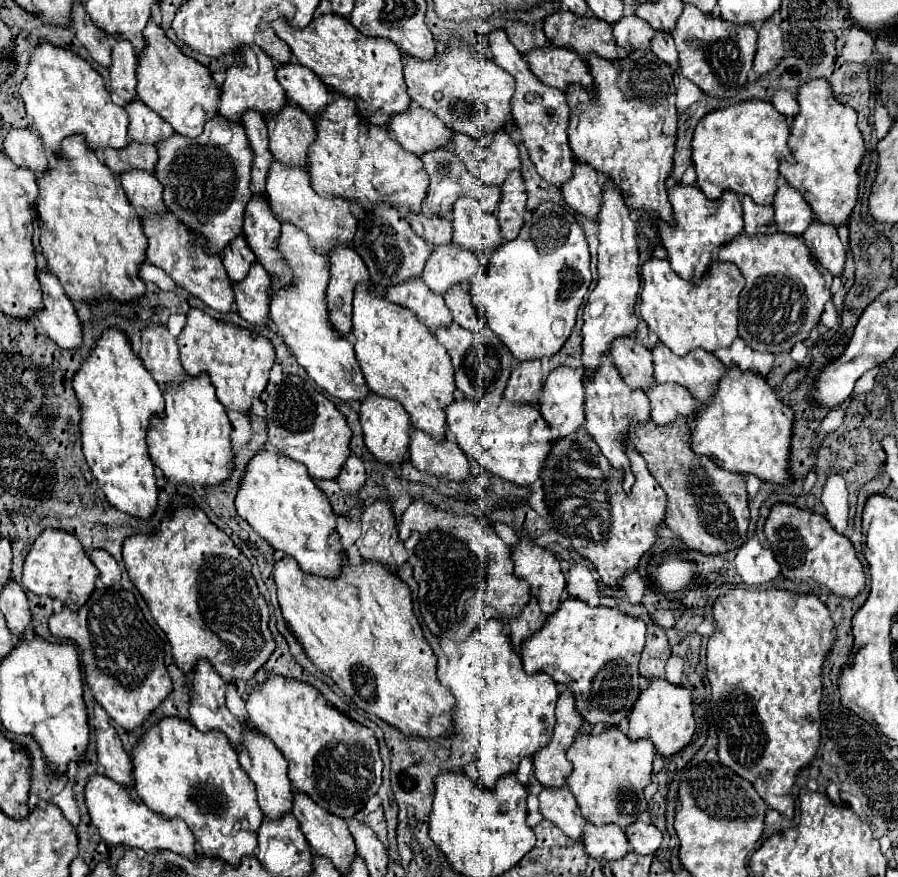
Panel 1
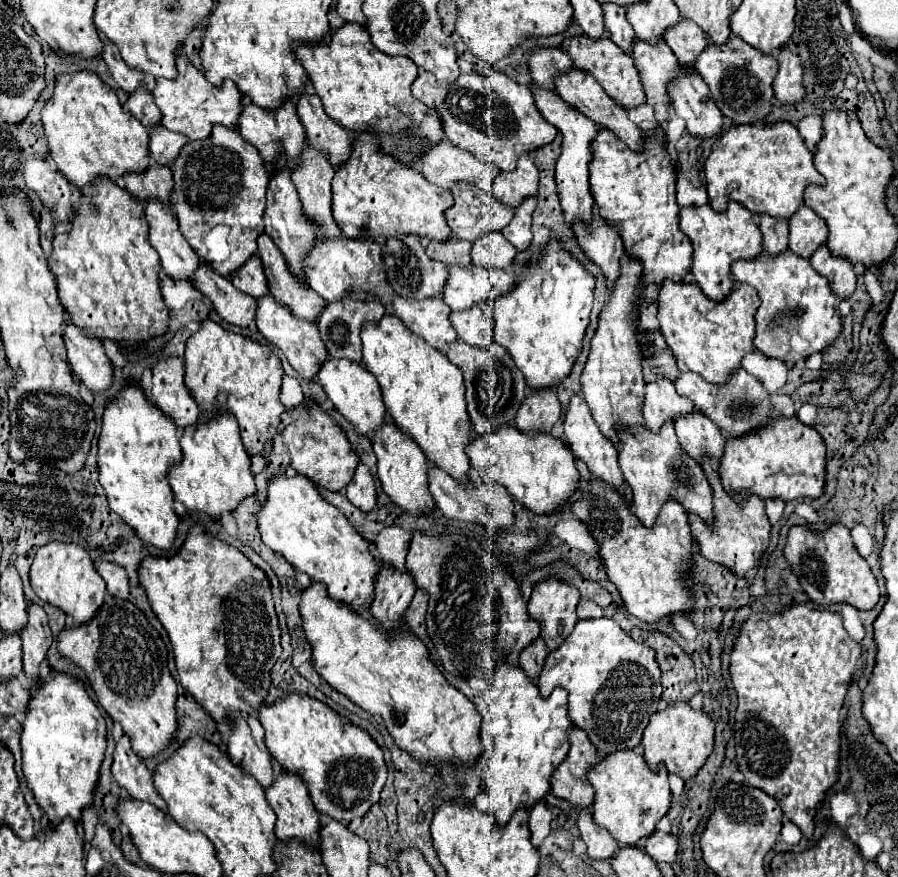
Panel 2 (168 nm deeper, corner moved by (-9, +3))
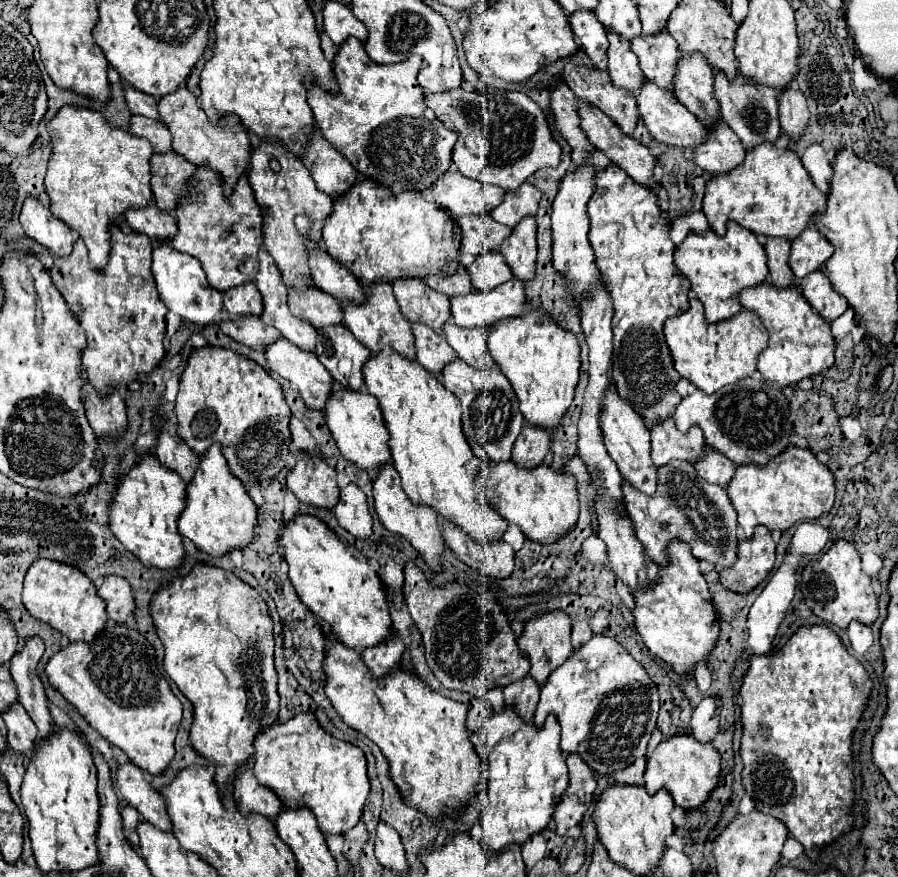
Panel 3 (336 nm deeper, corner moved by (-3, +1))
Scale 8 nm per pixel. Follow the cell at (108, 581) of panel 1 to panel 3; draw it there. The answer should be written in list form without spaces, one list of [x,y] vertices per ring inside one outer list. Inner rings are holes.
[[[106,576],[104,584],[98,590],[98,596],[106,602],[108,618],[116,624],[130,626],[134,622],[134,596],[130,584],[120,576]]]

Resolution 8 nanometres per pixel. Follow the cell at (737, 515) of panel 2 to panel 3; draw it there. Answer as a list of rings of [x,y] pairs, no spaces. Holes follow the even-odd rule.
[[[756,528],[754,538],[740,542],[738,560],[734,568],[720,572],[724,588],[746,594],[754,590],[774,568],[776,544],[766,528]]]

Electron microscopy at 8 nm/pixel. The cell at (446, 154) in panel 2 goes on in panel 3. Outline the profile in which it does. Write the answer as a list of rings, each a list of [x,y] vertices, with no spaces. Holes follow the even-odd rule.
[[[454,170],[442,176],[442,180],[438,180],[438,184],[434,184],[434,190],[430,188],[428,194],[454,220],[472,214],[488,216],[504,200],[502,188],[478,184],[474,180],[464,180],[464,176]]]

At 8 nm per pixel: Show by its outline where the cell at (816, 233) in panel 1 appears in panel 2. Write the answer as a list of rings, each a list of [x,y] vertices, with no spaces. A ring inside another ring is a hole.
[[[822,244],[810,258],[810,264],[816,272],[828,276],[832,290],[840,298],[848,298],[856,288],[856,272],[848,258],[834,256],[826,244]]]

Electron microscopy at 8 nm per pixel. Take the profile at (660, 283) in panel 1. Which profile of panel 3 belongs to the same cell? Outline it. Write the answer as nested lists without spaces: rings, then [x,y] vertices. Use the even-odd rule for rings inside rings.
[[[698,298],[690,300],[688,312],[674,316],[664,326],[664,336],[674,358],[674,368],[686,380],[706,394],[714,394],[722,386],[736,384],[756,372],[756,360],[768,344],[768,332],[754,312],[742,308],[740,314],[726,322],[708,324],[704,320],[704,308]]]

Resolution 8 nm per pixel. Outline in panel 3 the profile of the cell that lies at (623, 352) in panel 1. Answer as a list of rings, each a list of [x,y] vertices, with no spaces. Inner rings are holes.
[[[672,418],[652,426],[652,462],[660,468],[670,460],[696,462],[704,454],[704,436],[700,428],[692,428],[688,434],[678,432]]]

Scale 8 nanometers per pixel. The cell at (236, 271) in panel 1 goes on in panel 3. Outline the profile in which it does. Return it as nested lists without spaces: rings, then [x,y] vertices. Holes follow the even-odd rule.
[[[254,282],[240,284],[224,292],[224,310],[230,320],[238,320],[242,316],[260,316],[262,314],[262,296],[258,296],[258,288]]]

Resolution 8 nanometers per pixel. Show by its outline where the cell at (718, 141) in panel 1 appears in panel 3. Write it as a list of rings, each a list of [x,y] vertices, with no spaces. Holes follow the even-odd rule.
[[[760,144],[746,152],[742,168],[726,176],[714,176],[706,184],[702,210],[716,234],[726,232],[726,222],[732,220],[756,236],[786,238],[792,242],[812,224],[818,212],[826,210],[826,196],[818,192],[796,152],[782,150],[774,144]]]

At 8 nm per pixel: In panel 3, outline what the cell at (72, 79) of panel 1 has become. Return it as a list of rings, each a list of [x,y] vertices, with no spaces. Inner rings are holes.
[[[62,108],[46,130],[54,144],[44,178],[50,210],[84,240],[90,268],[102,272],[110,254],[110,228],[128,210],[146,208],[152,202],[150,158],[154,152],[148,140],[108,128],[104,116],[88,108]]]

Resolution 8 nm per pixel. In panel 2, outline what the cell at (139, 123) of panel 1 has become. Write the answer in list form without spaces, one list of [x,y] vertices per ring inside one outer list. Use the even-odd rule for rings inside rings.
[[[162,124],[152,126],[148,130],[148,134],[150,134],[150,158],[156,164],[170,166],[172,160],[176,158],[176,154],[180,152],[180,148],[188,142],[188,138],[184,138],[184,134],[170,132]]]

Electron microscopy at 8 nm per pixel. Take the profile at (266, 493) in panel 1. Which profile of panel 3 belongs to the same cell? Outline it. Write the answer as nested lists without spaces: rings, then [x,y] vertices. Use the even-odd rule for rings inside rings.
[[[296,514],[296,518],[282,528],[280,544],[288,564],[290,582],[300,602],[328,624],[338,642],[354,650],[364,650],[390,638],[392,618],[382,582],[360,550],[350,548],[336,538],[336,534],[316,516],[302,514]]]

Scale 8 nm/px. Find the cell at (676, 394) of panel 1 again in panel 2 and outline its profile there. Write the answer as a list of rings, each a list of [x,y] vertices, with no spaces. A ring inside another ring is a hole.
[[[694,410],[684,416],[676,416],[676,436],[680,446],[700,462],[702,456],[710,456],[714,464],[718,464],[726,436],[722,430],[700,410]]]

